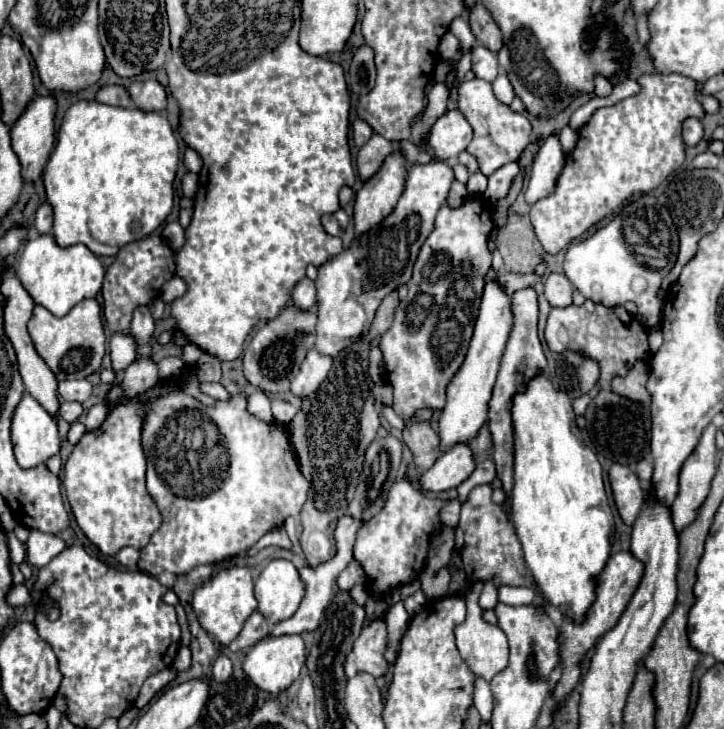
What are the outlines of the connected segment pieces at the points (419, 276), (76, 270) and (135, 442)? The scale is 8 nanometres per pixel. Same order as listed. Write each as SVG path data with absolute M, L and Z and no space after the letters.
M467 197L467 201L457 209L449 205L443 205L439 209L435 229L419 251L413 277L409 281L407 299L399 303L393 325L381 337L379 343L385 357L387 379L393 387L393 397L395 397L393 411L403 419L409 419L417 409L429 407L441 411L445 405L445 387L451 381L451 377L457 373L457 369L461 367L467 355L467 345L471 341L473 325L477 321L477 313L481 305L485 275L491 269L491 251L487 247L491 231L493 231L491 207L479 197Z
M49 233L29 239L21 251L19 265L15 267L15 277L19 277L33 301L47 307L57 317L67 315L79 301L95 297L101 291L103 275L105 269L101 261L85 245L61 247Z
M135 399L121 403L109 409L107 419L95 431L87 431L75 449L69 455L63 473L63 487L67 499L71 503L71 511L75 515L77 525L87 535L91 543L95 543L105 555L115 555L119 549L131 545L135 549L143 549L149 537L161 525L161 513L145 489L145 453L141 447L141 427L143 427L143 409L137 407Z

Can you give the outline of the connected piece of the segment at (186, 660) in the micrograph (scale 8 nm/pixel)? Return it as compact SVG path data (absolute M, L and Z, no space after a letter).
M181 647L181 651L177 653L177 657L175 657L175 661L173 661L173 667L175 667L177 671L187 671L189 665L191 665L191 651L189 651L187 647Z

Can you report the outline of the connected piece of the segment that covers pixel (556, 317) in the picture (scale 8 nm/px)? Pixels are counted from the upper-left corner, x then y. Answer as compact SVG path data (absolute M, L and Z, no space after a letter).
M585 301L581 307L569 305L563 309L551 309L545 325L545 341L551 351L561 353L565 349L579 351L585 357L599 361L601 379L611 381L613 375L627 375L637 359L649 359L647 329L623 307L603 307L593 301Z

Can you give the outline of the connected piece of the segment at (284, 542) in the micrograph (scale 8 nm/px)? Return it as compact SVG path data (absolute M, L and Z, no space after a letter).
M279 527L279 529L273 529L271 533L267 533L267 535L265 535L265 537L255 545L255 547L251 547L251 549L245 551L245 553L247 553L247 555L253 555L253 553L257 553L259 549L263 549L263 547L267 547L267 545L279 545L279 547L291 549L291 541L289 541L285 529Z

